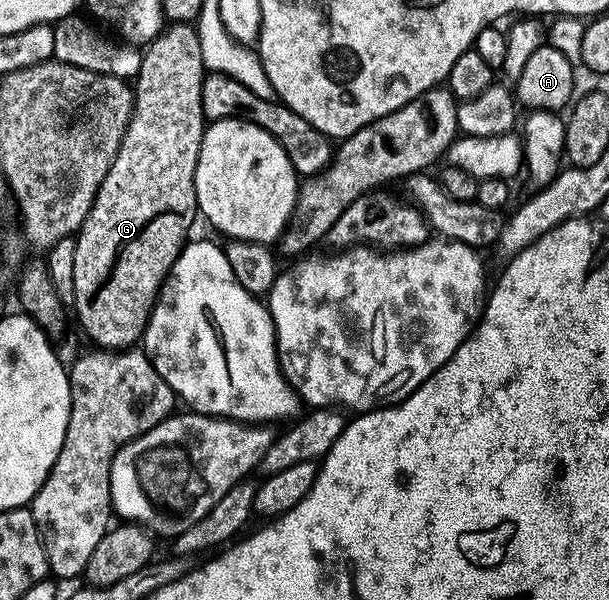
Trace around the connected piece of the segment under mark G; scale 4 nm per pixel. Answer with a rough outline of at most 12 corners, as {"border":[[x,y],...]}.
{"border":[[197,27],[142,52],[72,312],[130,350],[199,219]]}

